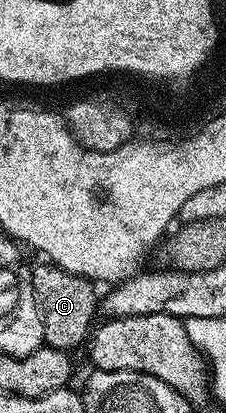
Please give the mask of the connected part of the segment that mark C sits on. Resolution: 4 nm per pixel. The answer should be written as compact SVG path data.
M40 262L32 268L32 281L36 303L40 305L44 343L47 347L57 348L63 352L71 353L80 343L89 339L93 331L92 319L98 316L97 285L85 276L70 274L62 270L57 264Z

